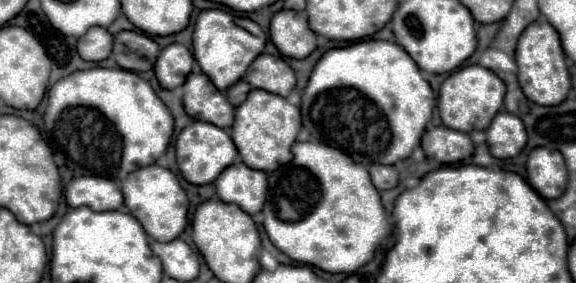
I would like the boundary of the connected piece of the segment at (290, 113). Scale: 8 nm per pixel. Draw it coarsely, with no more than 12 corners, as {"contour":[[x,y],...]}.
{"contour":[[250,90],[230,136],[248,168],[292,160],[300,108]]}

